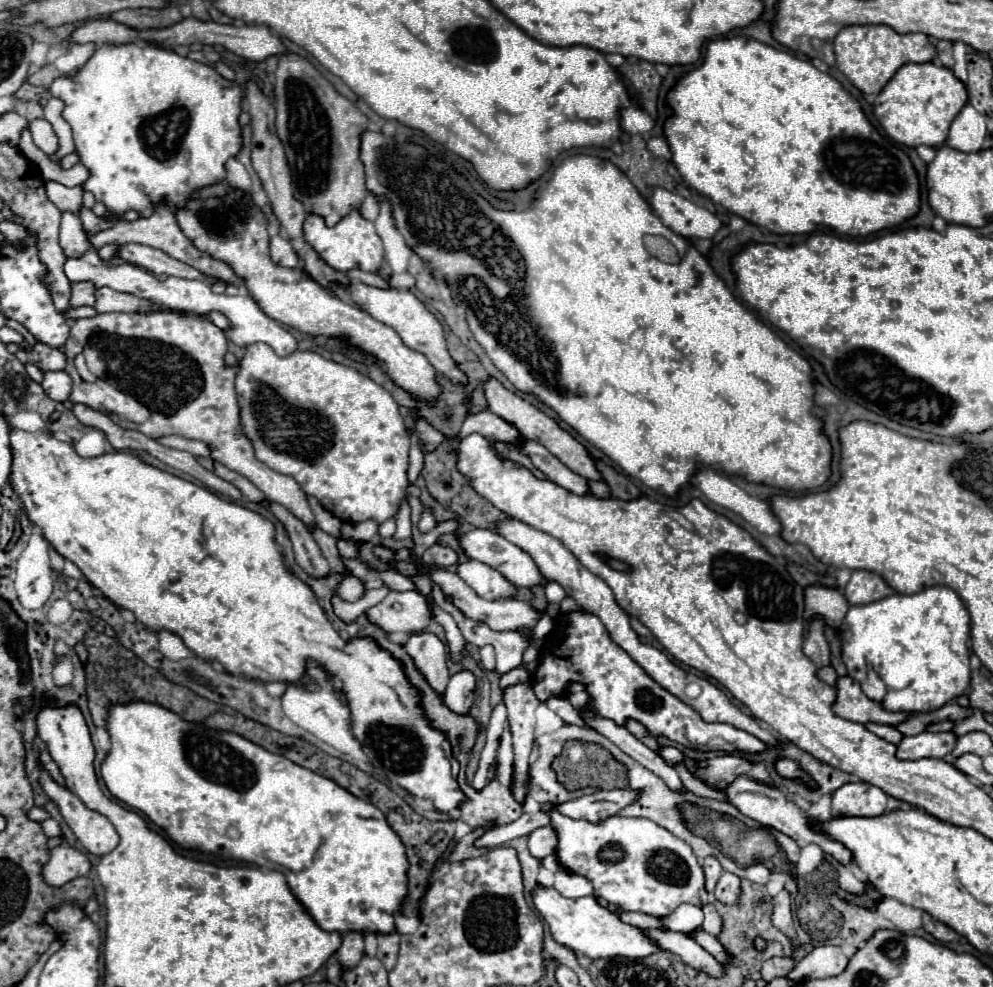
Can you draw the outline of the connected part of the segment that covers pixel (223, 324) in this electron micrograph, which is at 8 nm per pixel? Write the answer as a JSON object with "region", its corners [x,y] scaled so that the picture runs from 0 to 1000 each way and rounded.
{"region":[[[209,316],[209,318],[201,320],[201,322],[207,322],[207,324],[211,324],[211,326],[213,326],[216,330],[220,330],[222,334],[230,334],[230,332],[234,332],[232,324],[230,324],[226,318],[222,318],[222,316]]]}

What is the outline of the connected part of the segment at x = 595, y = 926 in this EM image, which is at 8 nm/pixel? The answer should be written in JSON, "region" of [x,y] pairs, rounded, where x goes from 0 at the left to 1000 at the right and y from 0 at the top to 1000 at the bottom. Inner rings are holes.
{"region":[[[540,898],[536,902],[536,914],[542,926],[550,932],[554,938],[554,944],[560,954],[572,958],[580,967],[594,969],[596,973],[602,971],[616,971],[616,969],[632,969],[632,971],[645,971],[655,969],[657,965],[665,965],[661,956],[657,956],[645,940],[628,936],[622,932],[620,926],[600,916],[598,910],[568,910],[564,904],[560,904],[556,898]]]}

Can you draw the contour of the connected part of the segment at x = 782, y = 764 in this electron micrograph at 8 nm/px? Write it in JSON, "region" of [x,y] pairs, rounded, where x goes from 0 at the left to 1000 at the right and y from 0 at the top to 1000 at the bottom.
{"region":[[[794,768],[783,770],[783,772],[781,772],[781,780],[783,780],[783,784],[790,786],[790,788],[802,788],[802,786],[804,786],[804,788],[808,788],[814,796],[818,796],[818,798],[822,796],[822,794],[816,790],[816,786],[804,778],[804,774],[802,774],[800,770],[794,770]]]}

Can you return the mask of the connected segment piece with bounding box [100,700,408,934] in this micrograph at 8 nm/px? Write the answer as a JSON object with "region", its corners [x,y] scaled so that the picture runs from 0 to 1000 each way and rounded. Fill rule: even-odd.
{"region":[[[133,709],[129,713],[111,713],[107,736],[109,736],[109,744],[111,744],[111,760],[101,776],[101,784],[103,784],[103,790],[109,798],[109,802],[115,809],[119,809],[121,813],[129,815],[131,819],[145,823],[149,831],[157,837],[161,837],[179,859],[203,861],[209,865],[218,865],[226,871],[242,871],[242,873],[258,875],[262,879],[286,883],[290,898],[292,898],[294,906],[298,908],[298,912],[306,918],[306,922],[314,928],[314,932],[328,944],[359,942],[359,944],[391,946],[397,942],[397,926],[403,924],[403,916],[411,906],[411,900],[407,900],[407,883],[411,883],[411,871],[407,871],[405,851],[399,847],[399,843],[395,843],[393,835],[389,833],[388,825],[372,811],[365,811],[356,804],[352,804],[350,800],[342,798],[338,792],[334,792],[310,778],[296,774],[294,770],[286,768],[284,764],[266,760],[264,756],[248,750],[246,746],[242,746],[238,742],[224,742],[224,740],[216,740],[216,738],[209,738],[199,732],[189,732],[189,729],[181,727],[177,721],[173,721],[161,713],[143,711],[143,709]]]}

